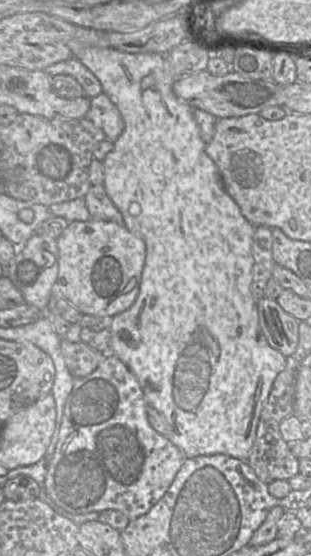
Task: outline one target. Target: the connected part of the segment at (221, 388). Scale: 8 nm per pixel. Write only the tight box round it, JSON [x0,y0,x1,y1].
[74,47,286,461]

